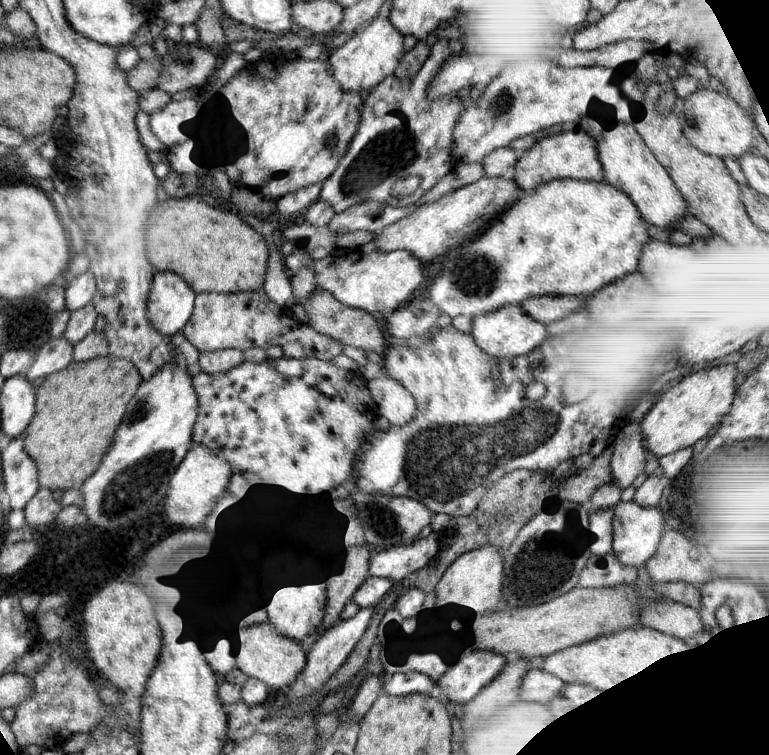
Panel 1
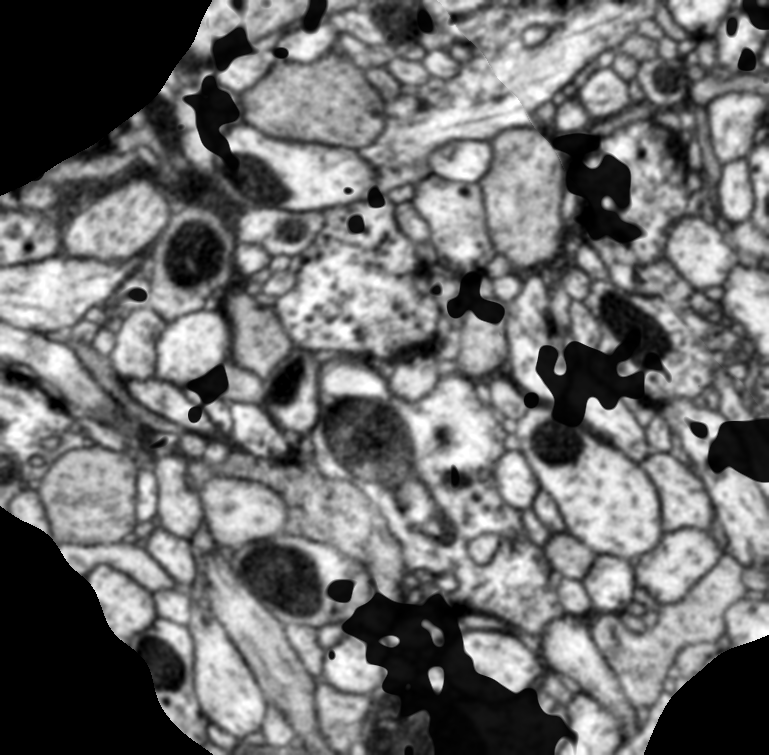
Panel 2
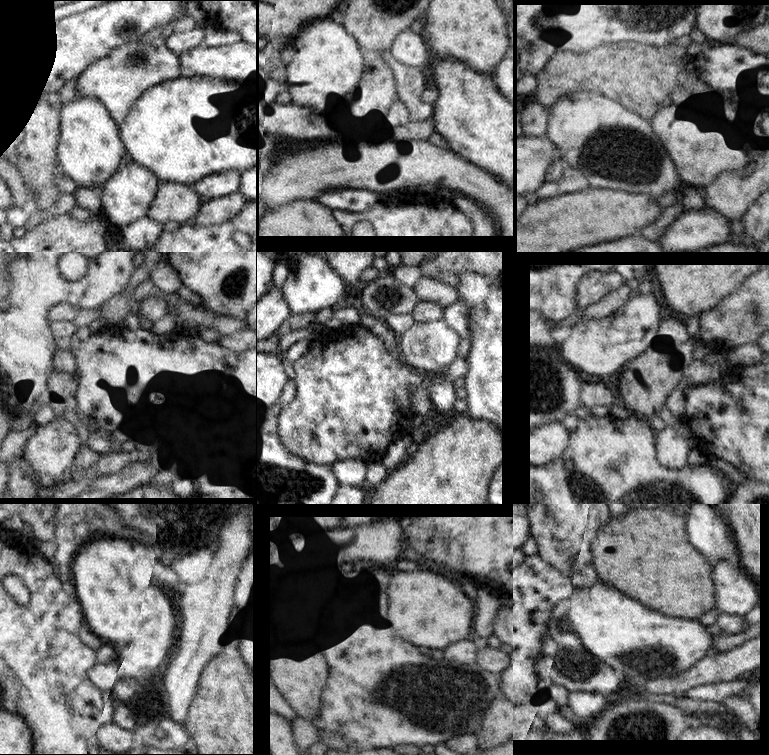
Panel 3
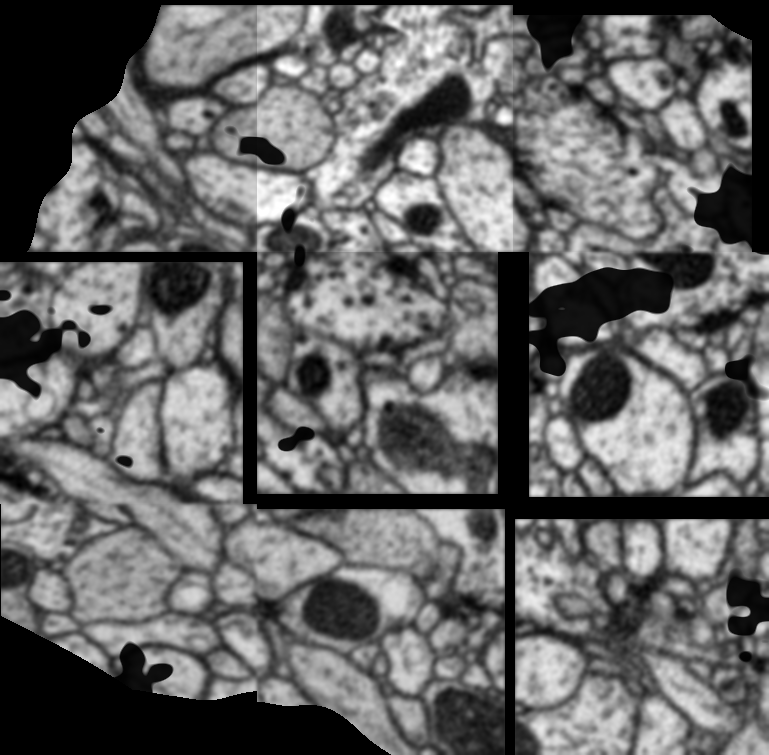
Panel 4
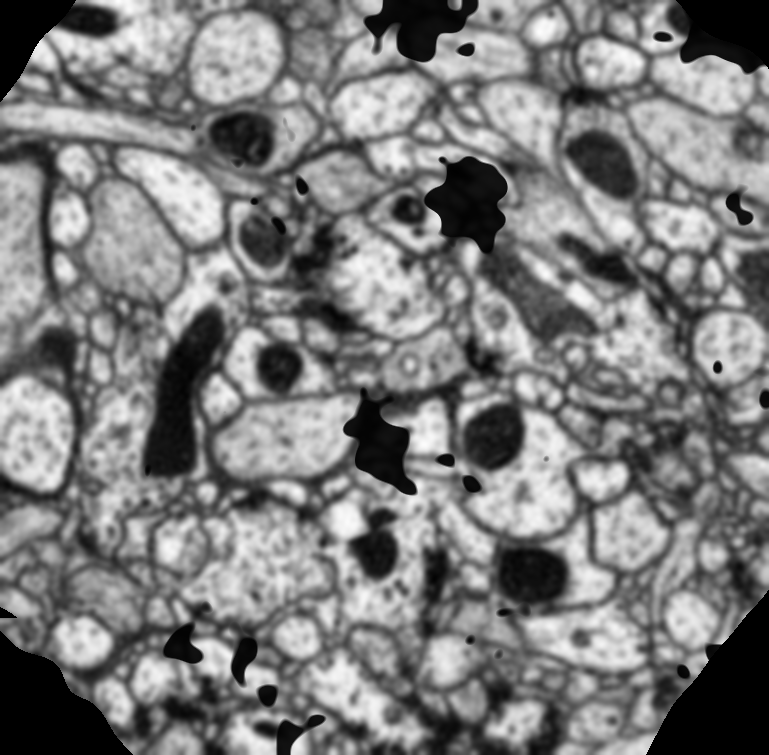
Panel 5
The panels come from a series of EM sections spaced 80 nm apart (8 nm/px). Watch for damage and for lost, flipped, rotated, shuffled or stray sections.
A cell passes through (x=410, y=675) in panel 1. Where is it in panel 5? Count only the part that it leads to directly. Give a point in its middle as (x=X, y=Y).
(x=547, y=28)

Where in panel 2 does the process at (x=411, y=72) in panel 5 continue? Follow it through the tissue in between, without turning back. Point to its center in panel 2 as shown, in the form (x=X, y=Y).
(x=191, y=347)

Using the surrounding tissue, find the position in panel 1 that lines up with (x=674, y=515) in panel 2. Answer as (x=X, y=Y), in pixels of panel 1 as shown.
(x=592, y=168)

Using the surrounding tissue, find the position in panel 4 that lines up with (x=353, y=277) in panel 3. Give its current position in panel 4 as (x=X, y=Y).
(x=610, y=51)

